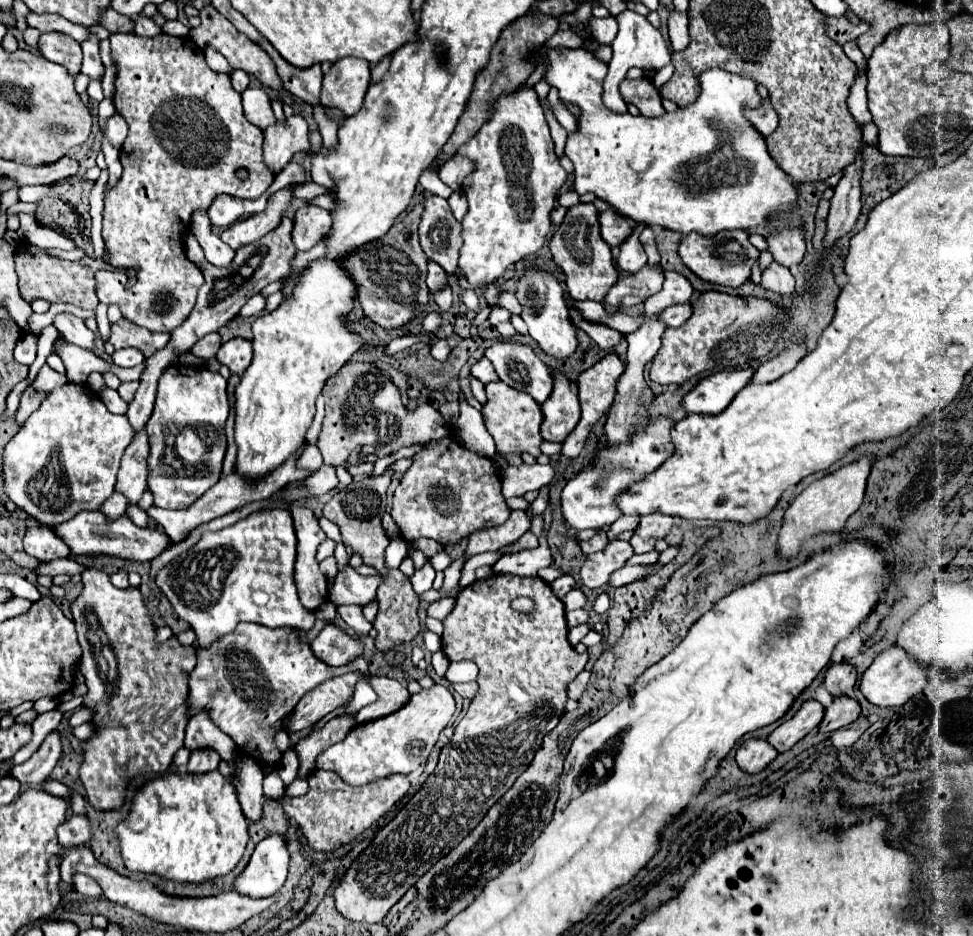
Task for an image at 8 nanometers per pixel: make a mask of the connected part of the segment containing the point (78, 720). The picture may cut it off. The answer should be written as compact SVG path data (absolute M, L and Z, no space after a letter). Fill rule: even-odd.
M81 707L78 711L75 711L74 714L69 718L68 722L72 728L75 728L83 723L90 722L94 713L90 709Z

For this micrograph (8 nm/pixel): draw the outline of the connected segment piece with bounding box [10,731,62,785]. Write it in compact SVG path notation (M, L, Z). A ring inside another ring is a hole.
M58 731L50 733L44 743L40 745L40 749L22 765L16 765L12 769L12 777L18 779L22 785L42 785L50 771L54 769L56 761L62 755L62 747L60 747L60 735Z

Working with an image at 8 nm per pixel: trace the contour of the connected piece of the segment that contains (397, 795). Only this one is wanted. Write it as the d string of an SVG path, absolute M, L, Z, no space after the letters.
M314 771L308 779L310 791L304 797L286 797L282 801L288 817L302 829L308 845L314 851L336 851L338 847L354 841L362 831L376 823L384 813L388 813L408 791L410 781L406 775L392 775L384 781L374 781L372 785L352 787L344 785L340 777L328 771Z

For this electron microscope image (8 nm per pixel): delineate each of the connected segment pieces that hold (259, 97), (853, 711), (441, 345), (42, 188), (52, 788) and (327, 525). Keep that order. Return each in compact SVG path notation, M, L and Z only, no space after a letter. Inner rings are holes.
M248 87L242 91L242 103L244 103L244 115L250 123L254 123L260 129L266 129L268 125L276 123L276 117L270 107L270 99L264 89Z
M836 697L834 703L826 709L822 723L818 725L820 733L832 733L854 723L860 717L860 705L850 697Z
M438 339L434 345L432 345L432 357L438 359L438 361L446 361L448 359L448 353L450 353L450 347L448 347L448 341L446 339Z
M50 185L24 186L18 190L18 200L35 203L53 192L54 189Z
M46 783L46 791L50 795L56 795L56 797L62 797L62 799L70 801L70 789L66 785L62 785L62 783Z
M324 516L318 519L319 525L326 534L326 536L332 539L334 542L342 542L340 531L338 527Z

